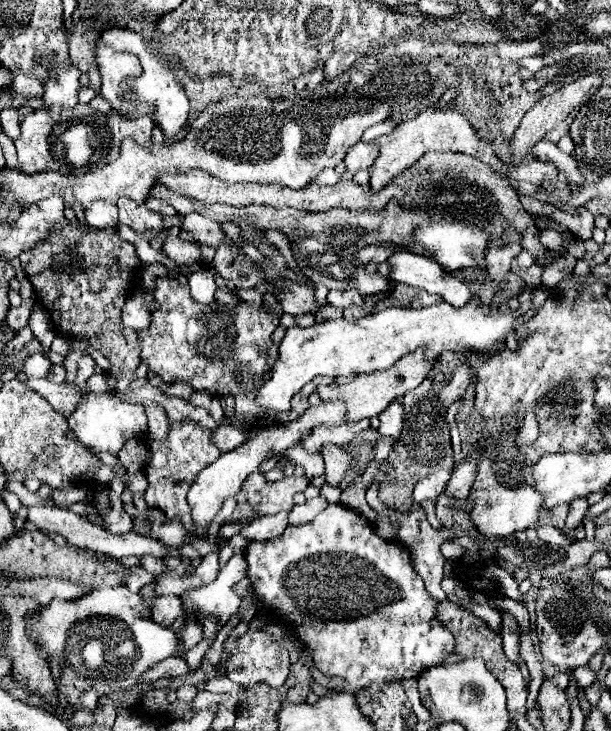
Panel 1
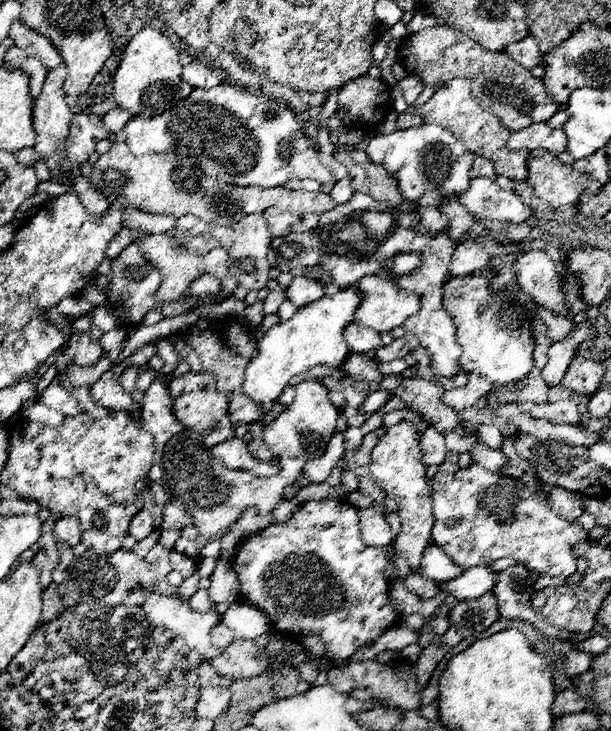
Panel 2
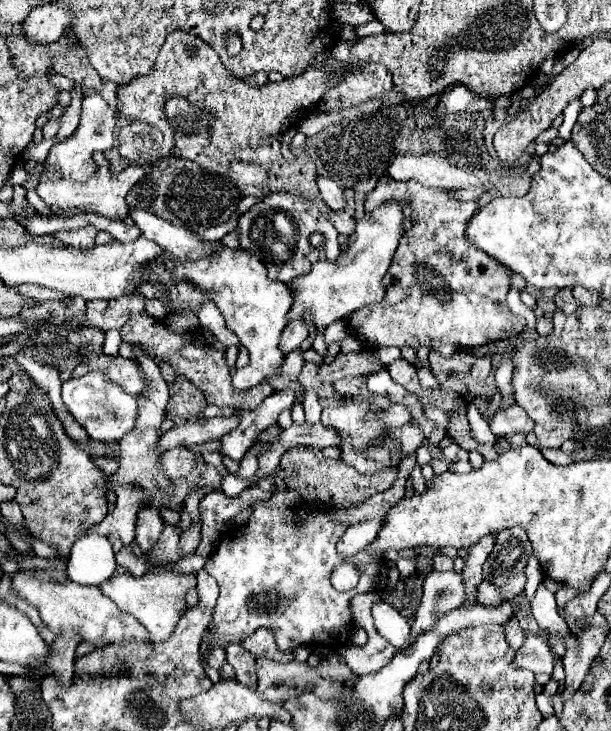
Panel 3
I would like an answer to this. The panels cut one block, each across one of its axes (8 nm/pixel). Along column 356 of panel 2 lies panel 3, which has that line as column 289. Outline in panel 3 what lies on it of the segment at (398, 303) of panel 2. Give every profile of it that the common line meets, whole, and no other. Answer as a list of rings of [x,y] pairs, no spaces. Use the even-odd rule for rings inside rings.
[[[378,206],[372,214],[368,216],[362,216],[356,220],[356,242],[352,244],[352,248],[342,254],[336,262],[316,262],[312,266],[312,270],[304,276],[298,276],[294,278],[288,286],[292,290],[292,308],[288,312],[288,322],[294,322],[294,320],[304,320],[304,312],[308,310],[310,316],[312,316],[312,322],[316,328],[326,328],[328,324],[352,314],[354,310],[360,310],[364,306],[372,306],[372,304],[378,304],[382,298],[384,298],[384,286],[382,286],[382,278],[384,274],[388,272],[390,264],[392,264],[392,256],[398,248],[398,242],[404,234],[404,226],[402,226],[402,210],[400,206]]]

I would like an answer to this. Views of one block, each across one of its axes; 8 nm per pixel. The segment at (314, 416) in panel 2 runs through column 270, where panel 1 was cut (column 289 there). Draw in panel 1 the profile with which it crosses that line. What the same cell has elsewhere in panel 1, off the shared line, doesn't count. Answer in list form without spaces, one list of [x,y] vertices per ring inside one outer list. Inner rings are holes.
[[[320,402],[318,406],[310,406],[302,416],[298,416],[294,422],[286,422],[280,426],[272,426],[272,428],[264,428],[258,432],[250,432],[248,440],[238,446],[238,450],[230,450],[224,452],[216,462],[212,462],[210,466],[206,466],[194,480],[190,492],[188,492],[188,504],[192,508],[192,520],[196,524],[196,532],[194,536],[198,540],[206,542],[206,534],[208,528],[212,524],[212,520],[216,518],[216,514],[220,512],[224,500],[236,496],[240,492],[242,482],[260,470],[260,464],[284,454],[286,450],[294,448],[296,444],[300,444],[304,440],[306,434],[310,434],[310,430],[318,428],[318,426],[340,426],[346,422],[346,406],[342,406],[342,402]]]

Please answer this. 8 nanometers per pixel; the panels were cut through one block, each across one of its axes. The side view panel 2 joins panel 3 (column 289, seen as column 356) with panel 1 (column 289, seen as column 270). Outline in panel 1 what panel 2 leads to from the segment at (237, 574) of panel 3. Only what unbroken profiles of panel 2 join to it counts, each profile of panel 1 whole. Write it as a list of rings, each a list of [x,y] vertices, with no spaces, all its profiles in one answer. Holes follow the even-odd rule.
[[[330,504],[312,522],[288,526],[280,538],[250,542],[244,558],[254,594],[266,608],[292,624],[300,642],[312,648],[318,670],[326,676],[348,678],[348,688],[336,690],[354,692],[358,686],[374,682],[416,678],[424,668],[442,664],[454,650],[454,636],[436,620],[438,602],[430,598],[422,578],[414,574],[410,552],[380,538],[364,516],[342,504]]]

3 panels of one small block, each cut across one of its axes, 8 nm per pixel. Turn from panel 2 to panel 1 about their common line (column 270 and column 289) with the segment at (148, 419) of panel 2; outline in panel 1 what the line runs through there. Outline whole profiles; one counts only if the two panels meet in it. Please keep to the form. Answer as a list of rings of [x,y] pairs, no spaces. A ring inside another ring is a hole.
[[[262,472],[250,474],[246,482],[242,484],[242,490],[246,492],[248,504],[262,516],[276,514],[280,510],[292,510],[294,506],[294,494],[304,492],[308,486],[308,478],[296,478],[296,476],[284,476],[282,480],[268,482]]]

